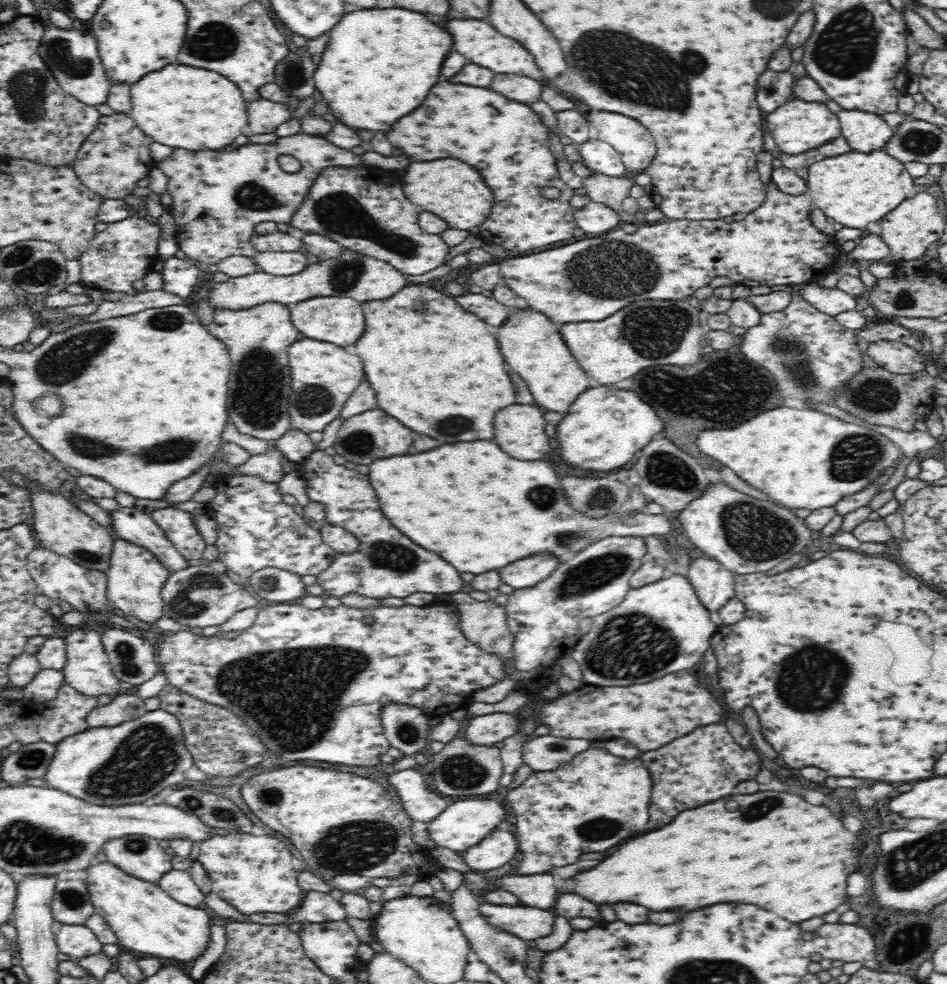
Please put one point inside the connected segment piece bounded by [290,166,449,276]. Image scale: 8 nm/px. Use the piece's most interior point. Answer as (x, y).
(363, 209)

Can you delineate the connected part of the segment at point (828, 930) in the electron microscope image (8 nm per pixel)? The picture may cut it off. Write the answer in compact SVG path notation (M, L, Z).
M824 923L813 932L814 953L824 959L860 962L874 954L874 940L856 924Z

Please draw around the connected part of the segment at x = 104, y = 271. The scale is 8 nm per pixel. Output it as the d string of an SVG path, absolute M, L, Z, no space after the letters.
M136 215L108 223L105 230L94 235L90 246L78 258L81 266L79 282L83 282L87 288L134 295L136 290L132 284L142 280L152 270L152 264L158 257L158 238L161 232L160 225L151 224Z

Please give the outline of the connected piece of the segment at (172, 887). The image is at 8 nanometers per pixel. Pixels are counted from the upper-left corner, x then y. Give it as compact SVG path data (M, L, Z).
M172 869L158 880L157 886L174 900L191 907L200 907L206 898L188 871Z

